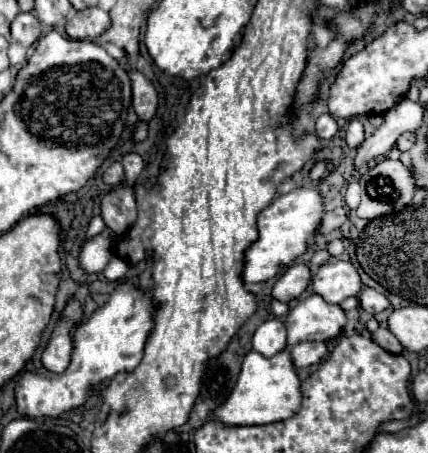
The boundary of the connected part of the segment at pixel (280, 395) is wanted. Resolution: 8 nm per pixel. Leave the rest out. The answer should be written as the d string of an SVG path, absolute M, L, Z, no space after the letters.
M284 349L268 359L268 357L258 355L256 351L250 351L242 361L242 369L234 385L234 391L230 391L222 407L214 409L214 419L228 427L276 423L276 421L292 417L300 409L300 401L302 401L300 379L290 361L290 353Z

